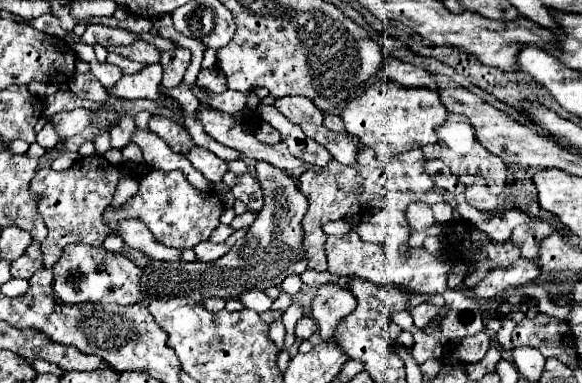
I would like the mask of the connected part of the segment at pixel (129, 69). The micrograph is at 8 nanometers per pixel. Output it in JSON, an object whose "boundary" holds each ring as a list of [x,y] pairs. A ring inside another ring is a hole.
{"boundary":[[[109,53],[109,57],[107,57],[107,63],[113,63],[113,65],[117,65],[125,75],[133,75],[133,73],[139,73],[143,67],[145,67],[145,63],[137,63],[137,61],[131,61],[131,59],[127,59],[127,57],[121,57],[121,55],[115,55],[115,53]]]}

